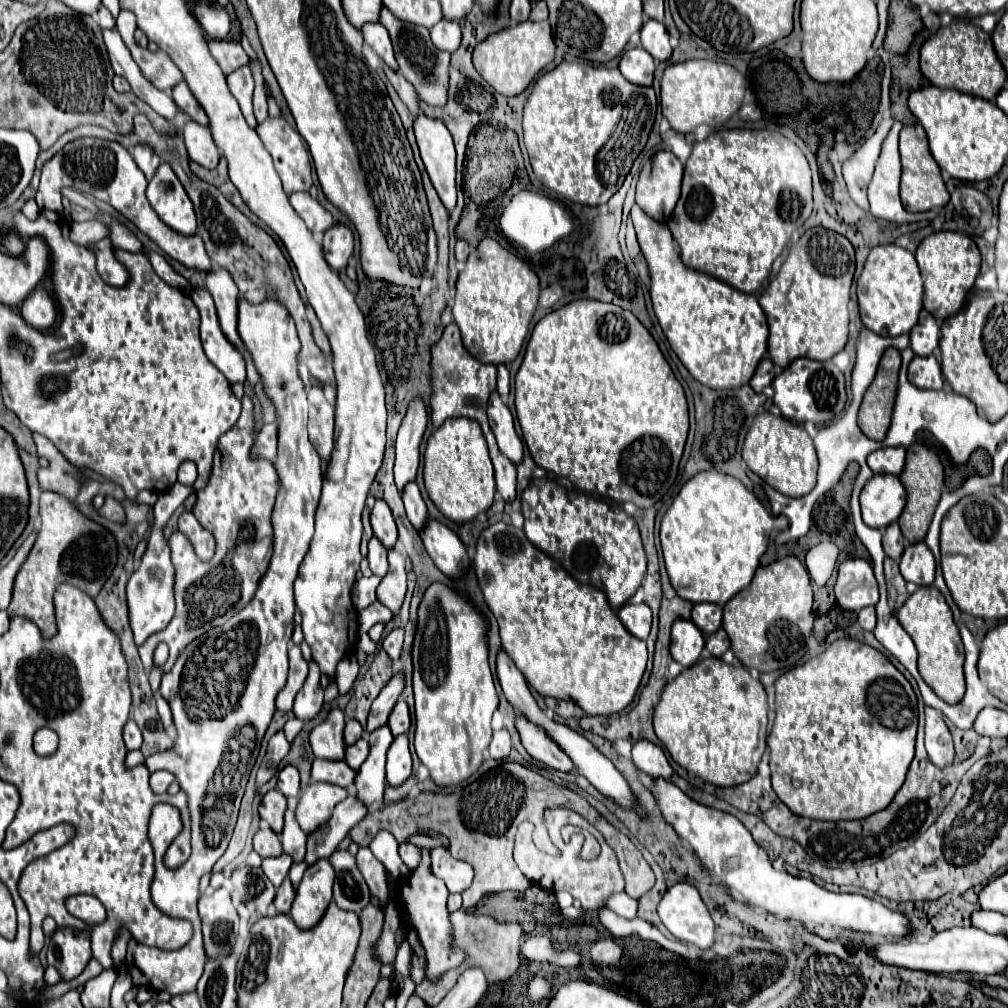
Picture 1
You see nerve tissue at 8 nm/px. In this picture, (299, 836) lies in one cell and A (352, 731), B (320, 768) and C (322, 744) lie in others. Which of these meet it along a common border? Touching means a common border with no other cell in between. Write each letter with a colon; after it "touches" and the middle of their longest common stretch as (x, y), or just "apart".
A: apart
B: apart
C: apart

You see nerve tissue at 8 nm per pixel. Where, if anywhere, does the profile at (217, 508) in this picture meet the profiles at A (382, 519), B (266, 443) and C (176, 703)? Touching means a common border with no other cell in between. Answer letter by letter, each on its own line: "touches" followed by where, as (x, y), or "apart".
A: apart
B: touches (257, 458)
C: touches (260, 578)

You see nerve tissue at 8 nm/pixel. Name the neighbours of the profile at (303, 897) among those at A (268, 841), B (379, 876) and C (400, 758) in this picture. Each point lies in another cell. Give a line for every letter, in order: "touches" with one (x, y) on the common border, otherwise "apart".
A: apart
B: apart
C: apart

